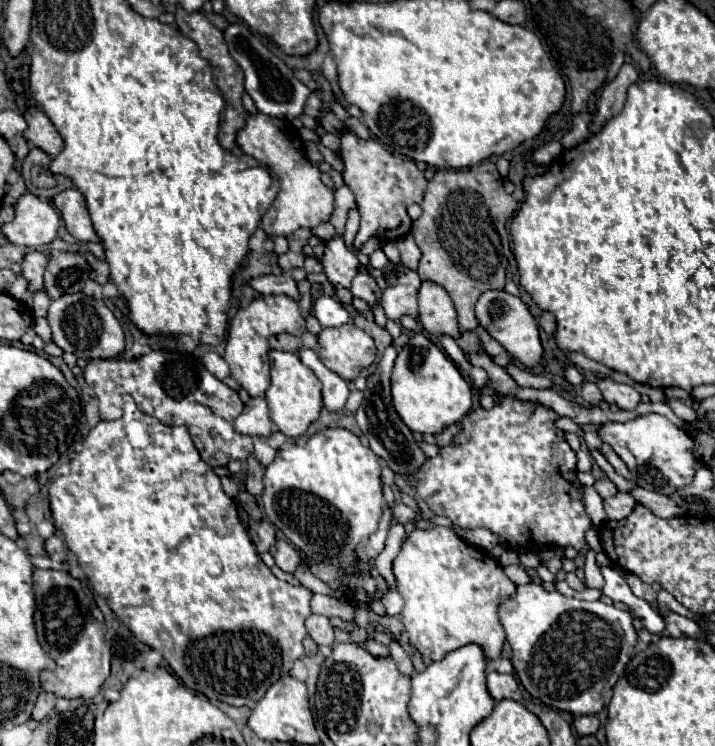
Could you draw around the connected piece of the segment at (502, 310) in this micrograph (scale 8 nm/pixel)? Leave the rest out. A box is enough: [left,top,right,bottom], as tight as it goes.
[475,290,543,368]

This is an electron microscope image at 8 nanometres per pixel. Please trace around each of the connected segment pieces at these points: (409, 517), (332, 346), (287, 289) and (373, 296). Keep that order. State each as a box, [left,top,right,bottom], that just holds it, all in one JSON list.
[[393,502,417,524],[317,322,375,380],[249,274,301,300],[351,270,381,306]]

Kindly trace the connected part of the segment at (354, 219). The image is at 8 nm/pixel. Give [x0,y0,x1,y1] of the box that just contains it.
[345,208,359,246]

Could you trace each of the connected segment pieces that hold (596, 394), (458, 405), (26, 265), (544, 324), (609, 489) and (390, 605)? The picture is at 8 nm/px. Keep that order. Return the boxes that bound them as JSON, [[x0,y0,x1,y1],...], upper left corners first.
[[581,381,604,406],[391,334,471,434],[23,252,47,292],[539,312,557,334],[595,480,617,498],[381,590,403,616]]

